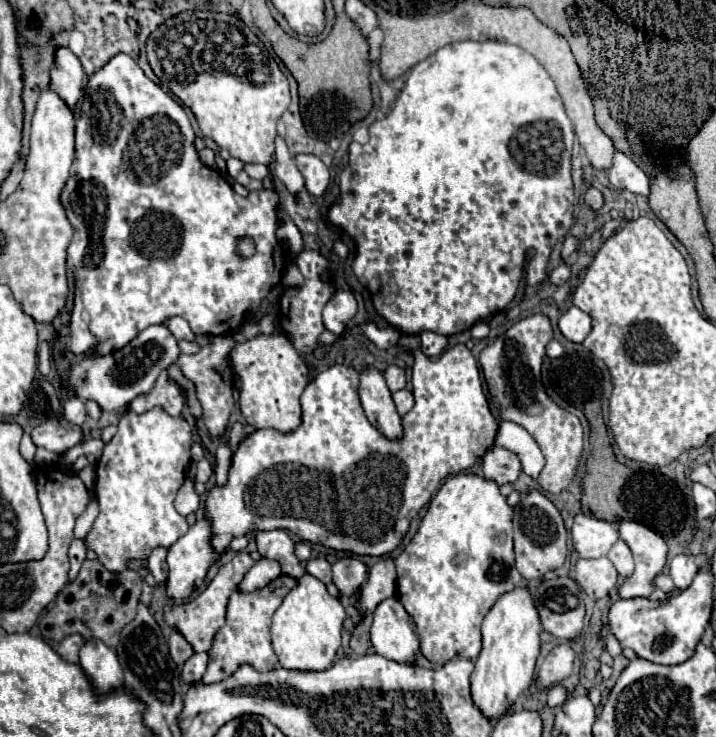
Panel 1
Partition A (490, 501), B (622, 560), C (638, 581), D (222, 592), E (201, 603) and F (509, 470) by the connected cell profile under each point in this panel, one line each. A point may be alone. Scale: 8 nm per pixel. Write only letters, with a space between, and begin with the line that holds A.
A
B
C
D E
F

